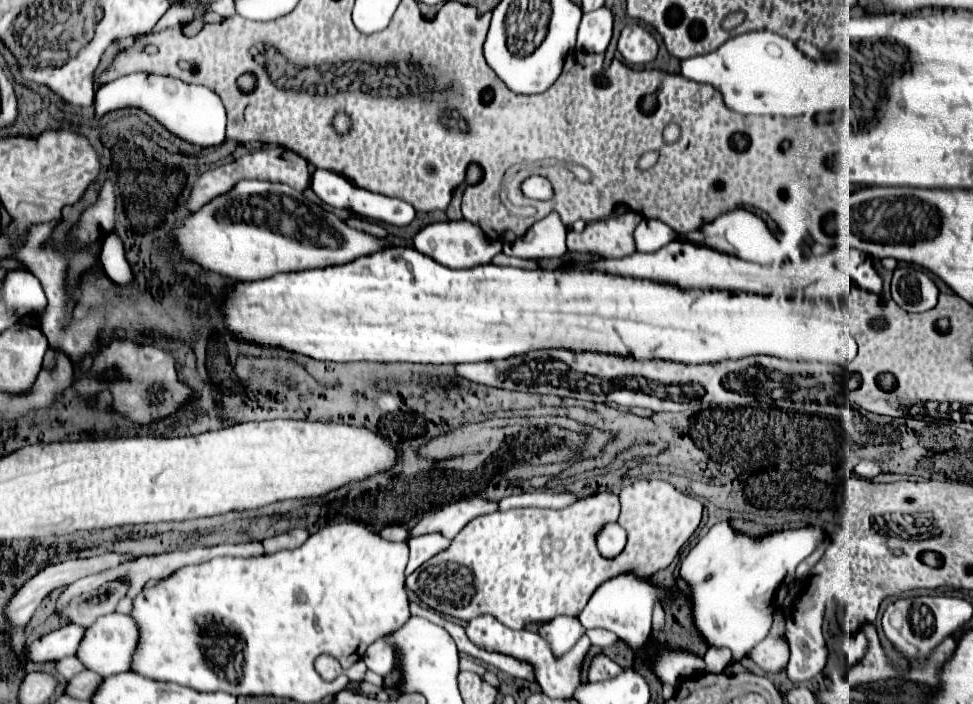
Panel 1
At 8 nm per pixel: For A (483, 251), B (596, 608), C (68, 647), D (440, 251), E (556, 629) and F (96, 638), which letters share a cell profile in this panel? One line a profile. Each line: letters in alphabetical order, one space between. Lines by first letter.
A D
B
C
E
F

